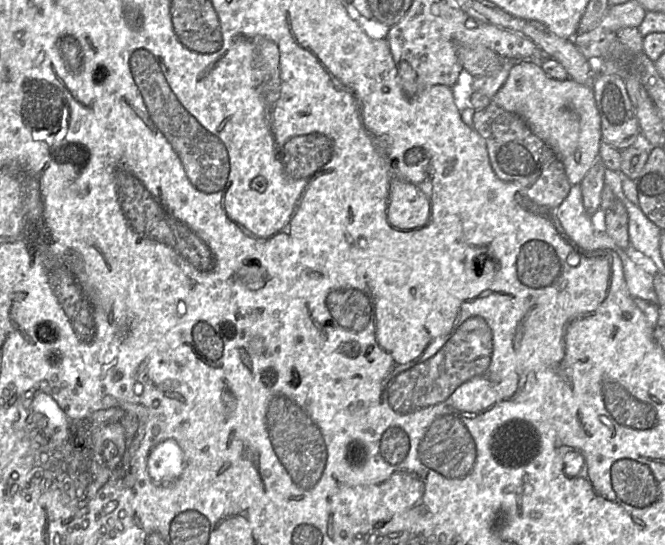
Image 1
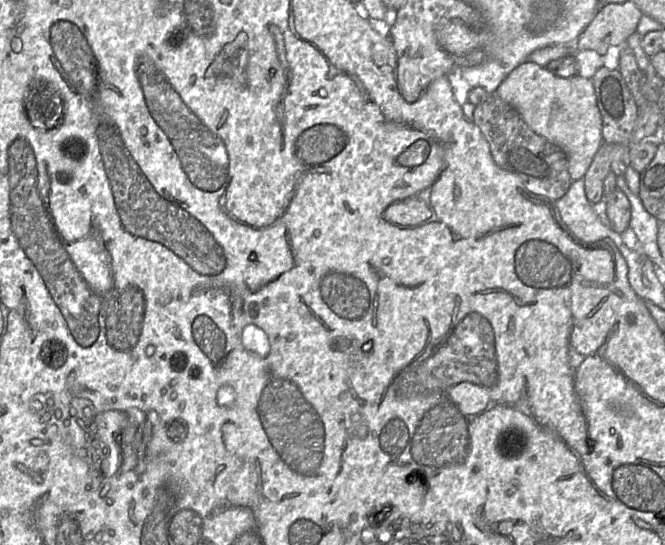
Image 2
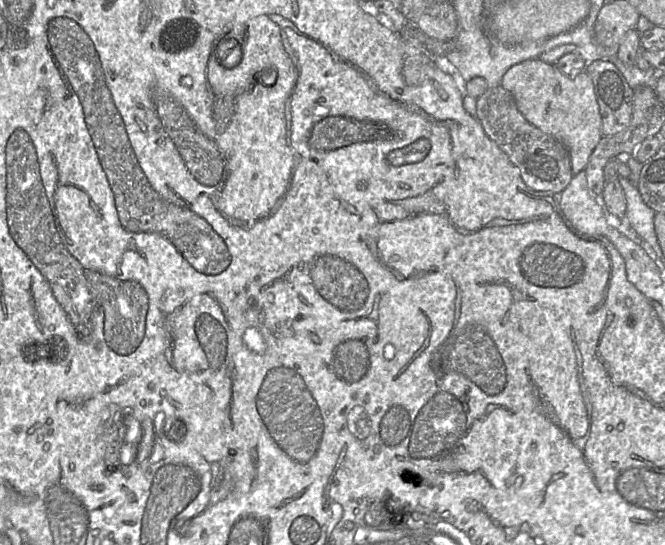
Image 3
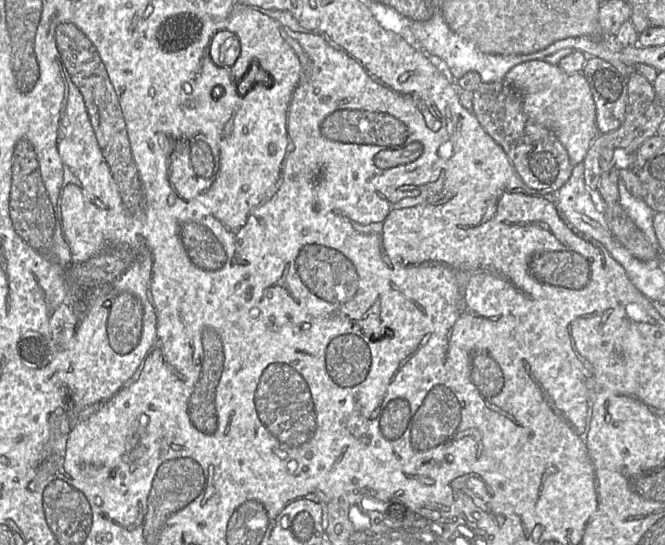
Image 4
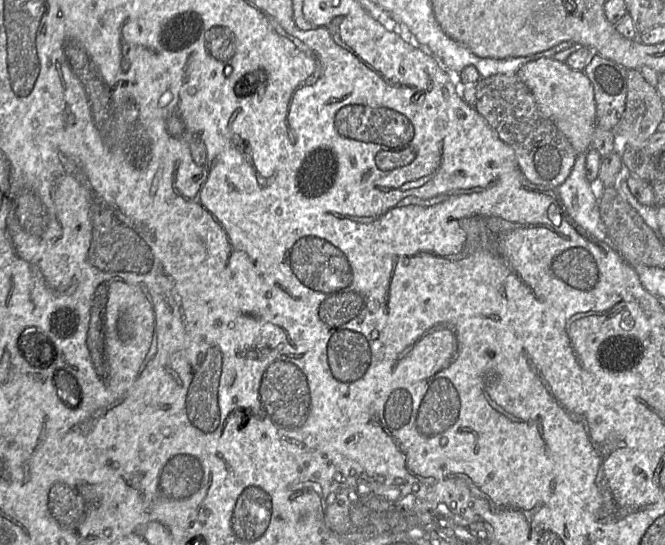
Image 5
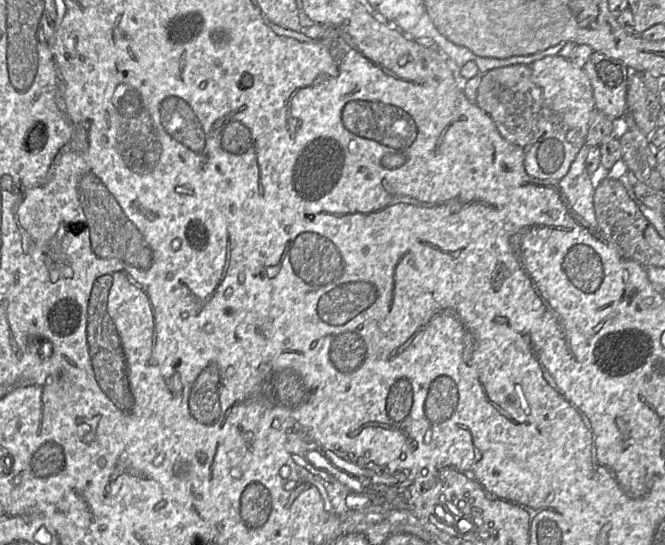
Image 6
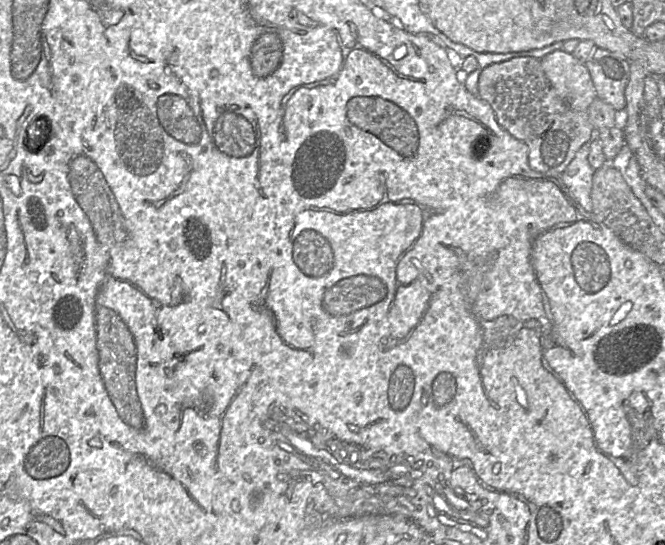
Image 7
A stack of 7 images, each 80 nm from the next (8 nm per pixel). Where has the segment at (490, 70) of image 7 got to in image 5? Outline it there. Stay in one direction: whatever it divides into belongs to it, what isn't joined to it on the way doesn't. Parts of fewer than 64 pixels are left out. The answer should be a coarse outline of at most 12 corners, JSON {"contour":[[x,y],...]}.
{"contour":[[516,74],[474,108],[529,182],[557,188],[577,152]]}

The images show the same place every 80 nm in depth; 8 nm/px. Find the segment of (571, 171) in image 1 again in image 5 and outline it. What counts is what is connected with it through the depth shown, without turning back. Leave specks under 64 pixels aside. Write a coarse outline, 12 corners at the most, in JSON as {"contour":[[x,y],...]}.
{"contour":[[546,57],[516,75],[577,154],[597,127],[586,74]]}

